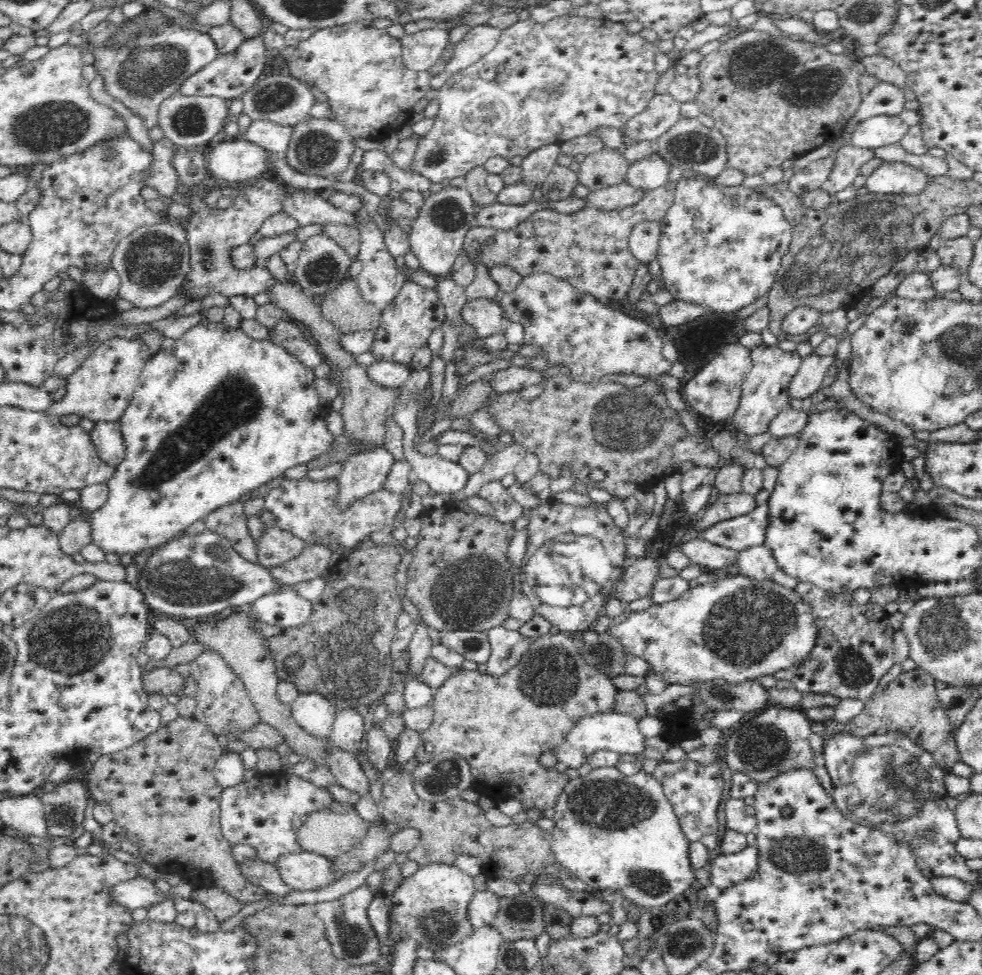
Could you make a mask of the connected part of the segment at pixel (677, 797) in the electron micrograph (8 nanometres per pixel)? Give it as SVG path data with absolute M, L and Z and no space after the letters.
M685 759L678 762L661 760L653 772L654 778L662 784L667 798L672 801L674 812L678 815L682 830L690 842L700 841L704 834L716 833L718 830L716 810L718 810L724 789L722 773L716 762L702 766Z

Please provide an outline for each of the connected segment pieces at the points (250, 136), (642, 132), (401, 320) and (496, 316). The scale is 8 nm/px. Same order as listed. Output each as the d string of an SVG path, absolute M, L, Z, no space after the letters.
M254 120L244 133L244 139L262 148L267 152L284 154L292 140L293 127L276 124L268 120Z
M671 94L654 95L646 108L622 128L622 134L638 142L656 142L680 117L680 103Z
M407 281L396 298L381 312L381 323L374 330L374 338L369 351L377 361L394 361L408 367L414 358L414 352L428 345L428 338L432 330L441 326L445 321L446 314L437 290L424 288Z
M480 298L462 306L461 320L475 332L477 338L486 338L503 332L509 323L505 320L502 306L495 300Z

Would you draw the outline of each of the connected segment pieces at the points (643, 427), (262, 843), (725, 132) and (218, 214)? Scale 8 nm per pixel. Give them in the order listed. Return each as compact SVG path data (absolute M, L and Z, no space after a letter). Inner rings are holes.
M555 375L547 378L544 384L542 394L530 403L526 403L525 400L522 400L519 397L518 391L510 391L509 393L504 394L491 394L490 401L492 401L492 408L490 408L490 411L496 415L496 421L502 425L502 432L510 432L514 441L521 444L527 452L534 453L538 456L538 460L540 460L539 472L547 474L552 481L560 476L562 470L567 470L573 478L579 480L580 484L588 486L589 488L601 488L602 490L606 490L606 492L611 494L614 498L623 501L626 500L626 498L630 498L630 496L632 496L632 494L634 495L637 491L648 491L652 489L659 480L664 480L664 478L666 479L668 476L676 474L676 472L679 472L682 464L686 461L692 462L694 465L704 465L713 468L716 465L716 462L720 460L720 454L714 452L708 440L700 440L698 435L694 436L690 434L688 430L682 426L680 414L668 405L664 386L655 379L647 379L642 386L626 388L626 386L622 386L618 384L618 382L602 380L598 383L576 383L576 381L572 381L568 376ZM594 469L602 469L606 472L604 480L598 482L590 480L589 475Z
M281 772L275 774L261 774L251 780L223 790L221 797L221 831L230 841L232 846L236 844L248 844L257 851L257 857L266 860L276 866L276 858L280 854L290 852L302 852L295 842L295 828L300 826L301 820L306 813L316 809L327 809L334 799L326 793L326 788L316 787L306 780L297 777L286 778Z
M746 30L746 32L738 33L736 36L727 36L721 41L721 45L716 50L706 54L699 62L699 70L700 73L697 77L700 79L701 89L695 101L704 114L714 118L713 128L718 130L723 138L726 139L727 161L725 167L739 170L743 176L761 175L768 168L780 167L784 160L796 159L804 153L836 140L838 136L841 136L848 120L852 118L863 100L859 89L860 81L858 81L862 75L856 69L855 57L852 54L847 51L841 54L832 54L826 48L806 42L804 39L790 40L790 38L774 36L774 34L762 32L762 30Z
M267 175L258 179L255 179L255 183L251 186L243 187L236 193L232 199L232 205L226 209L212 209L205 202L205 195L208 189L201 188L199 190L194 190L190 195L190 208L191 215L188 217L187 237L189 238L189 248L191 255L191 272L188 274L188 278L182 286L184 292L189 293L189 297L192 300L203 299L210 294L220 294L225 296L227 299L232 298L232 296L252 296L255 297L260 293L267 293L268 290L272 289L277 284L277 278L273 276L265 266L254 266L254 268L246 268L242 270L240 268L235 268L230 261L230 255L228 252L234 248L234 246L240 246L240 244L248 244L249 240L256 234L260 228L262 228L262 221L272 213L281 210L281 200L283 196L287 193L287 189L284 184L278 183L272 176Z

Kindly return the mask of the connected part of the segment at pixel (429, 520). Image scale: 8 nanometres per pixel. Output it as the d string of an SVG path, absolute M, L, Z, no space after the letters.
M446 508L430 510L428 516L420 516L424 526L417 535L417 546L412 549L412 562L407 571L405 596L417 606L420 616L430 627L438 631L467 630L484 632L502 626L509 617L513 596L512 561L508 556L516 528L515 522L502 524L494 516L478 512L446 512Z

